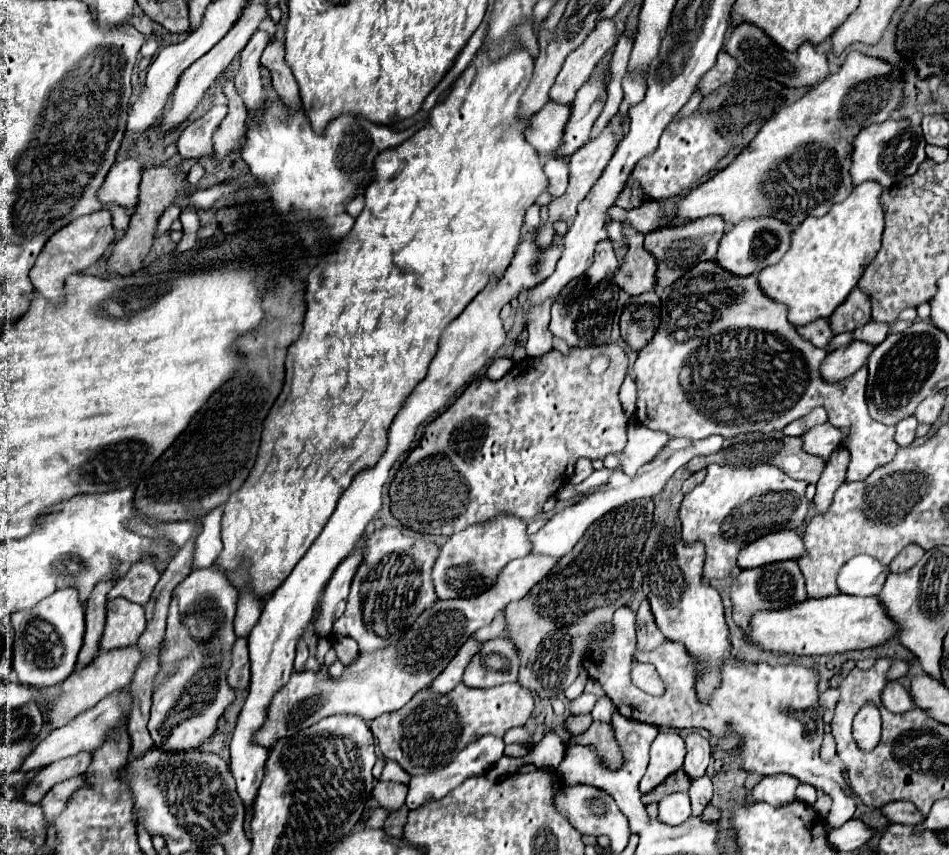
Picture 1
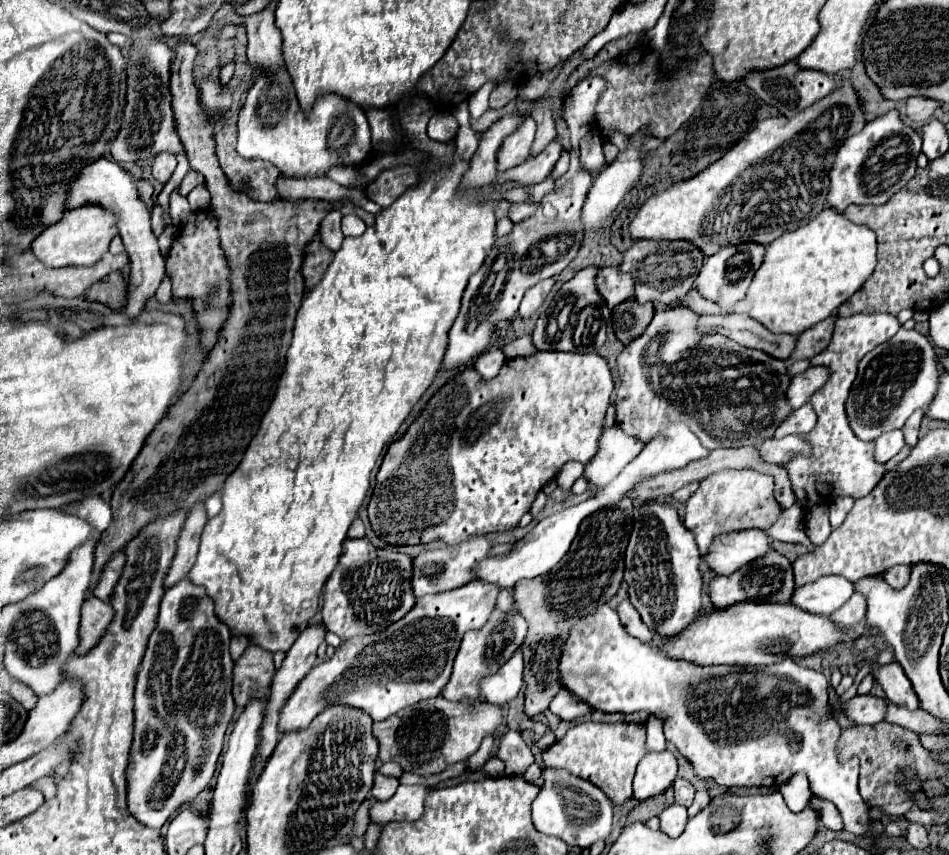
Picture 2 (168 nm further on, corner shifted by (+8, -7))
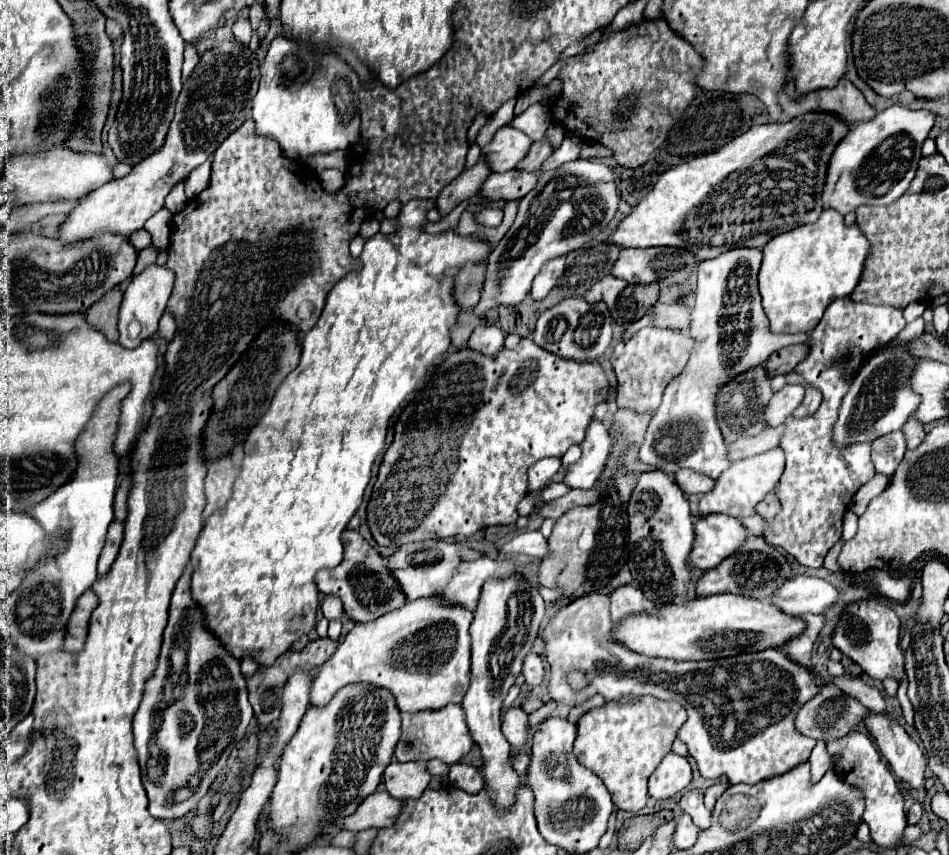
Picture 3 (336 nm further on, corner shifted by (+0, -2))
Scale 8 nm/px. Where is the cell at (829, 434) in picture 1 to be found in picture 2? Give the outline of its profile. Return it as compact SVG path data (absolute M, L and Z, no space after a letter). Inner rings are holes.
M786 436L786 438L766 438L760 446L758 452L762 456L762 460L770 462L770 464L780 464L790 460L792 456L796 456L798 452L806 452L806 442L802 440L802 436Z

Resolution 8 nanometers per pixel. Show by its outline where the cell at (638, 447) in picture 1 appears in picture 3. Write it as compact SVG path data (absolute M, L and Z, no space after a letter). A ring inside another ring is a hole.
M594 419L580 447L582 447L580 461L574 463L574 467L570 467L564 477L564 483L570 485L572 489L594 487L598 477L602 475L612 451L612 439L608 435L608 427L602 421Z

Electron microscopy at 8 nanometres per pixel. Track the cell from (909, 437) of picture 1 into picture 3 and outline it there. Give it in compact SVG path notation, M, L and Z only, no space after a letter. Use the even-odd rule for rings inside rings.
M892 431L872 443L872 461L876 473L892 475L906 453L906 437L902 431Z

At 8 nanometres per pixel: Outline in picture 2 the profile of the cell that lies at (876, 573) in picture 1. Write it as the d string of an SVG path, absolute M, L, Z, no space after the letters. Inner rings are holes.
M824 576L822 580L796 586L790 602L810 614L828 616L854 594L854 584L842 576Z

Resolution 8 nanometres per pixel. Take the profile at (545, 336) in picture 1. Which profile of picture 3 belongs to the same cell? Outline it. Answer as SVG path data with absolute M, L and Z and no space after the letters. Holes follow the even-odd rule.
M564 257L562 259L554 259L554 263L546 263L546 267L542 267L542 271L536 275L534 283L532 283L532 299L534 301L542 301L550 289L556 285L556 281L562 277L564 273Z

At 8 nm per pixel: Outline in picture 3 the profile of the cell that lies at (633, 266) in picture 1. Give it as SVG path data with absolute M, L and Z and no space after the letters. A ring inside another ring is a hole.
M606 275L606 277L602 277L600 281L596 281L588 291L586 291L586 299L590 301L590 303L596 303L596 301L606 301L606 305L612 309L614 305L616 305L616 299L620 297L620 293L622 293L622 289L626 287L628 283L626 281L622 281L622 279L616 279L614 275Z

